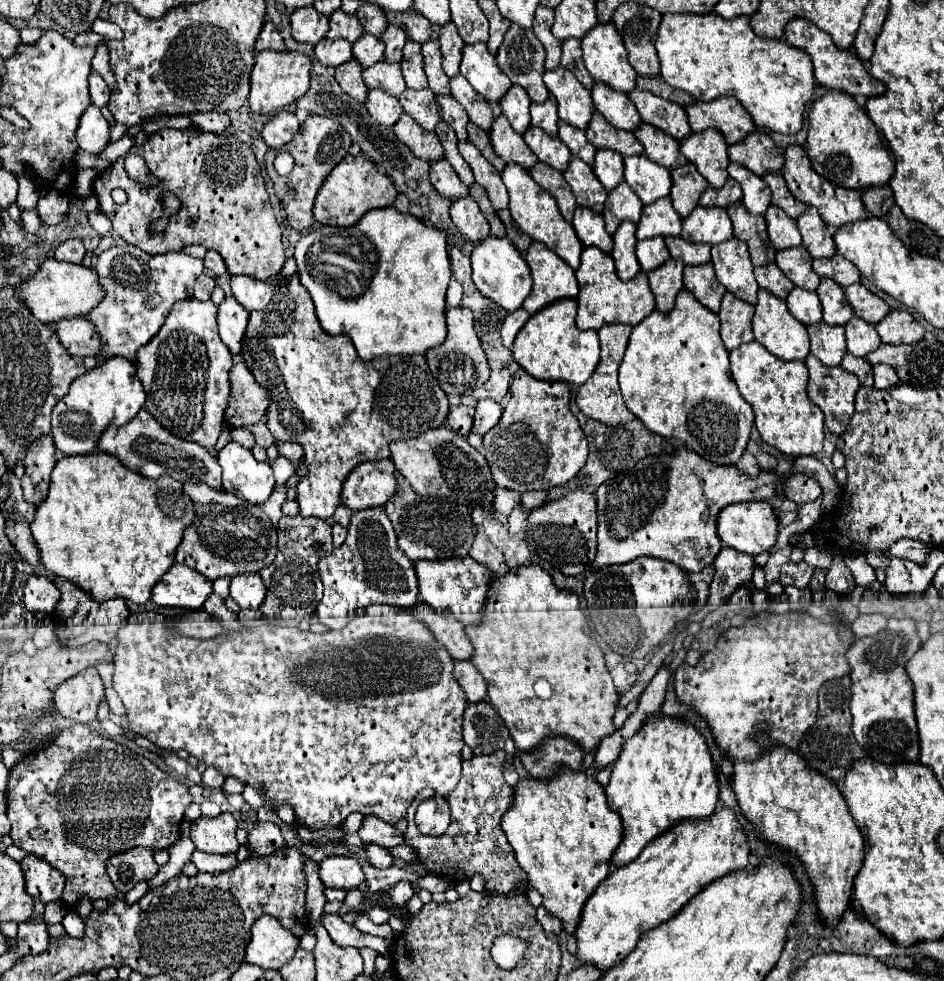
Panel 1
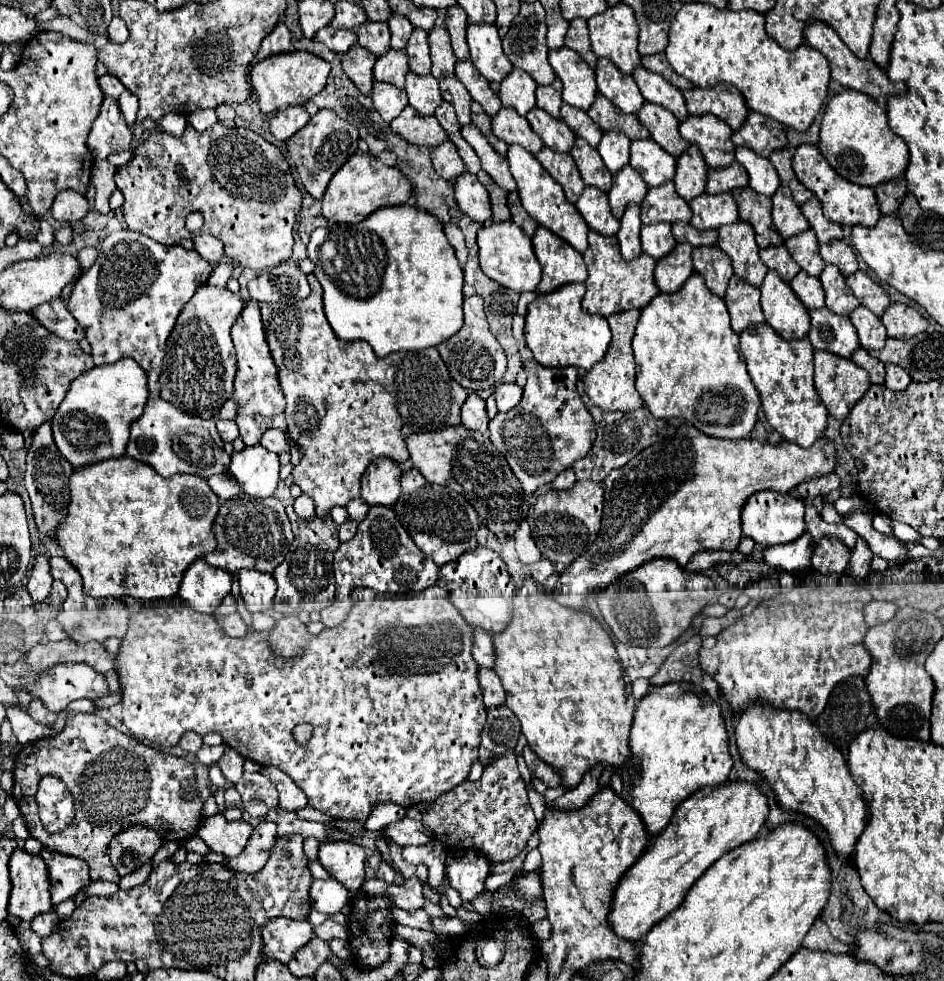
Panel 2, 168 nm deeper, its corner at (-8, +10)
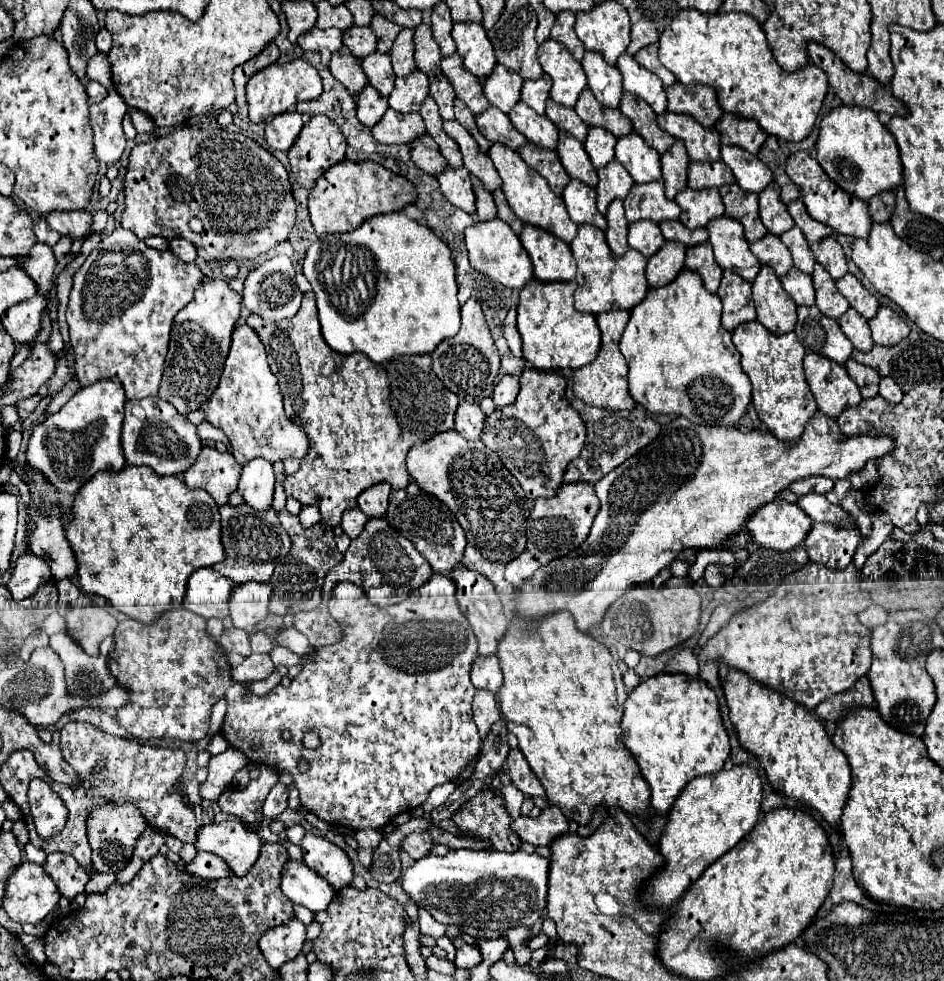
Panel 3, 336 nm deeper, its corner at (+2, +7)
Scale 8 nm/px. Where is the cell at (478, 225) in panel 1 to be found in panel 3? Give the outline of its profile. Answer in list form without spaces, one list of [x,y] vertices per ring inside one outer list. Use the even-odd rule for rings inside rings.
[[[446,167],[440,175],[438,175],[438,181],[440,181],[440,189],[444,193],[444,197],[458,209],[462,211],[468,211],[468,213],[474,213],[476,205],[474,205],[474,193],[472,193],[472,187],[470,187],[470,173],[466,167]]]

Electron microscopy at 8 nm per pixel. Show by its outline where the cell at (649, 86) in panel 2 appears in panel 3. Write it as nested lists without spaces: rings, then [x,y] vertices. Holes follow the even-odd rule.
[[[622,53],[616,67],[620,69],[624,77],[624,91],[642,97],[654,113],[664,113],[666,111],[666,95],[664,95],[664,85],[660,77],[648,69],[644,69],[640,63],[634,61],[632,55]]]

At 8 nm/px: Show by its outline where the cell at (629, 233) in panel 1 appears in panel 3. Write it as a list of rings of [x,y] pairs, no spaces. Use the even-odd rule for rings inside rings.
[[[616,199],[608,205],[606,211],[606,219],[608,219],[608,229],[606,229],[606,241],[612,249],[614,255],[624,255],[628,249],[626,243],[626,231],[628,231],[628,221],[624,217],[624,209],[622,209],[622,201]]]

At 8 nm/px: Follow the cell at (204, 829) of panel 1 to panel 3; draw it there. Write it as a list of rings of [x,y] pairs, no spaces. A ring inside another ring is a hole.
[[[228,819],[222,823],[204,825],[198,831],[196,847],[222,857],[228,863],[232,875],[244,877],[260,855],[262,839],[256,831],[244,829],[240,821]]]

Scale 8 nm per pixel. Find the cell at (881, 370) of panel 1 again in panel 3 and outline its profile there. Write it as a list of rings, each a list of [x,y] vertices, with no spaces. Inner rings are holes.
[[[888,377],[880,379],[880,397],[884,397],[888,403],[900,403],[902,401],[902,389]]]

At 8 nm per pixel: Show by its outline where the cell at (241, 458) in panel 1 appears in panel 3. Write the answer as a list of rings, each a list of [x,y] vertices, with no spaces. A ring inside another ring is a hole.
[[[256,459],[242,469],[238,493],[252,509],[256,511],[270,509],[274,487],[276,487],[276,473],[272,469],[272,463],[264,459]]]

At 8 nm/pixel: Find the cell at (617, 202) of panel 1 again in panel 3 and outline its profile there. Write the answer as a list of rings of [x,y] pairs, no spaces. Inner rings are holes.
[[[616,159],[610,161],[608,165],[596,169],[596,173],[598,173],[598,185],[596,185],[598,199],[596,201],[598,201],[600,213],[606,213],[610,201],[624,199],[634,181],[628,175],[628,171],[624,169],[624,165],[620,161],[616,161]]]

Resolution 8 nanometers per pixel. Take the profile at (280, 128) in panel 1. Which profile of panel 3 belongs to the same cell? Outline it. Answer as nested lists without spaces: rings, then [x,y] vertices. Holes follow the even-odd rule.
[[[280,113],[276,117],[272,117],[268,123],[266,123],[266,143],[268,147],[272,149],[278,149],[278,151],[288,151],[300,129],[304,125],[304,119],[300,113]]]

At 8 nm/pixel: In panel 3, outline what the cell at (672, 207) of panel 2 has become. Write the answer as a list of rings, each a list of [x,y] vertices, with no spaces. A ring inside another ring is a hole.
[[[660,179],[650,183],[634,183],[624,199],[624,211],[630,223],[642,219],[660,223],[664,219],[678,219],[680,215],[676,201],[664,197],[664,185]]]

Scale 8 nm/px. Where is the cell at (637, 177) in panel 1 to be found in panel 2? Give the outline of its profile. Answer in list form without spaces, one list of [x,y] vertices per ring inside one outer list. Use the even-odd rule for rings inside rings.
[[[634,140],[630,146],[630,166],[642,176],[642,180],[656,188],[676,174],[676,158],[664,152],[654,140]]]

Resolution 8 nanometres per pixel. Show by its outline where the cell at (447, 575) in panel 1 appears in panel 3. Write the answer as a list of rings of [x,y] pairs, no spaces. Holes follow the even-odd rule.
[[[458,565],[456,569],[452,569],[452,579],[456,581],[456,599],[460,601],[460,609],[466,615],[466,619],[470,621],[476,639],[478,639],[478,651],[480,655],[488,657],[488,655],[496,655],[498,643],[502,641],[502,637],[506,635],[508,629],[508,621],[502,613],[502,603],[494,591],[494,585],[480,573],[466,569],[464,565]]]

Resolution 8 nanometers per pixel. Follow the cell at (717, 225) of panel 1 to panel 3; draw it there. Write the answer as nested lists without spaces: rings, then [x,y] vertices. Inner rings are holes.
[[[686,187],[684,191],[680,191],[674,199],[682,213],[680,213],[680,221],[688,227],[688,229],[698,229],[698,227],[706,227],[706,223],[714,217],[722,217],[724,215],[724,205],[720,199],[720,193],[716,187],[710,189],[690,189]]]

